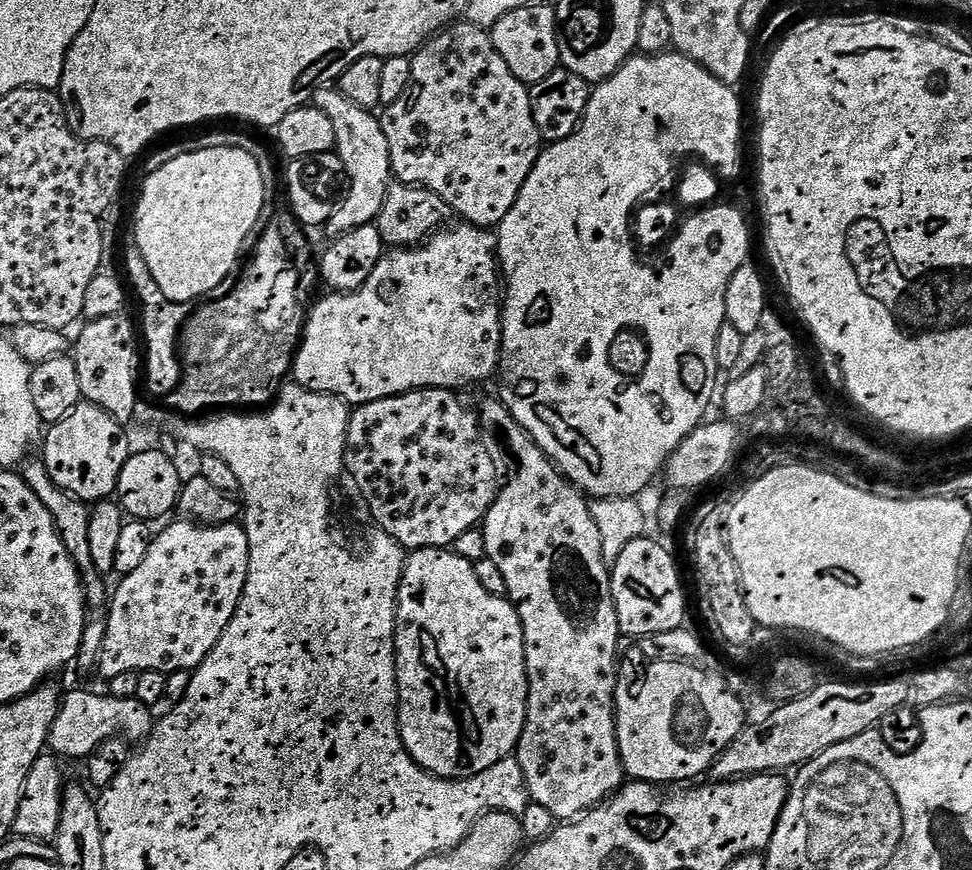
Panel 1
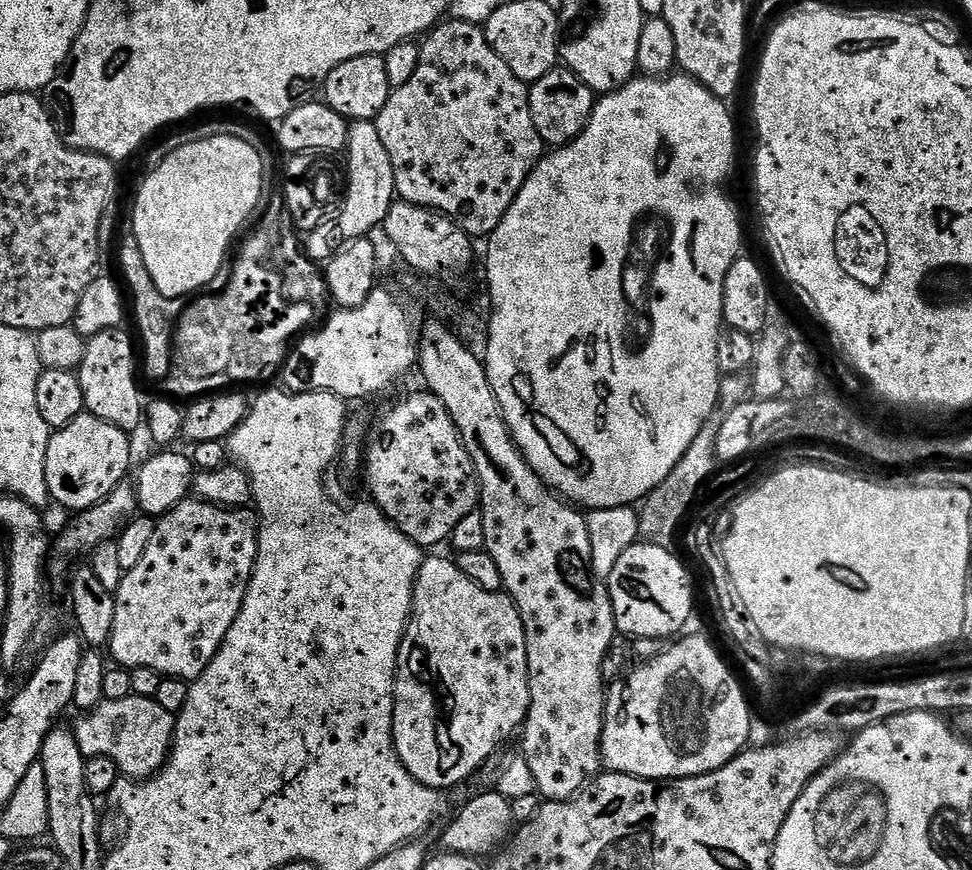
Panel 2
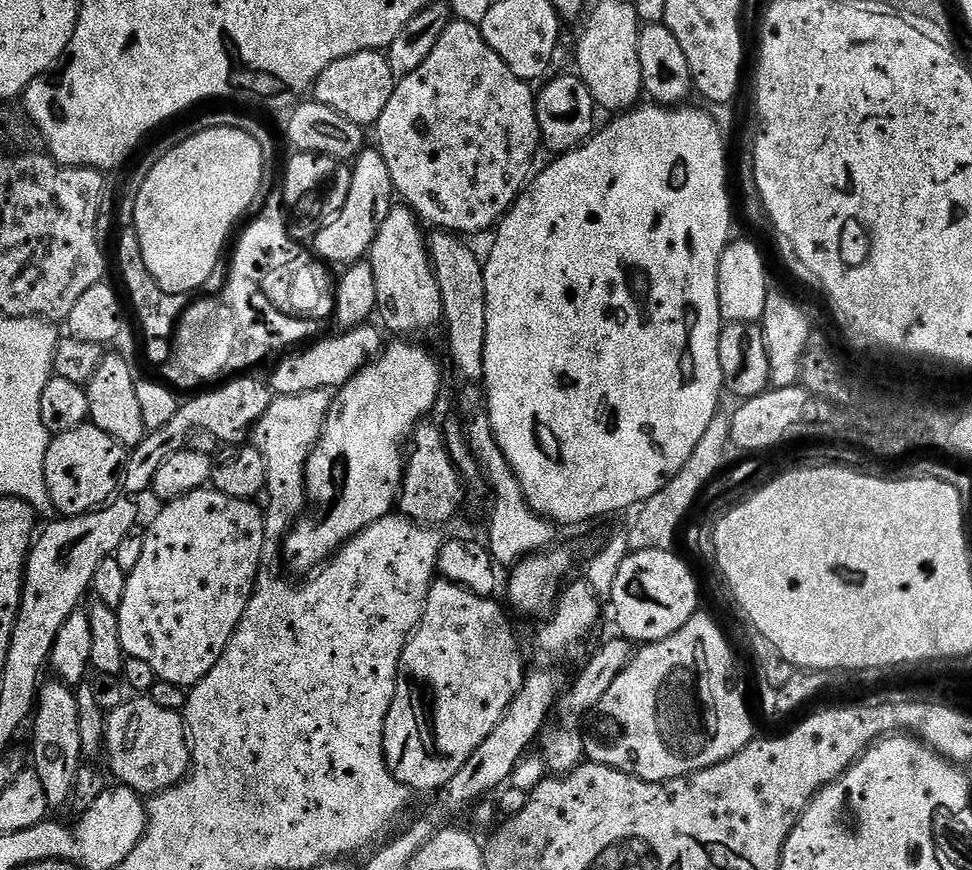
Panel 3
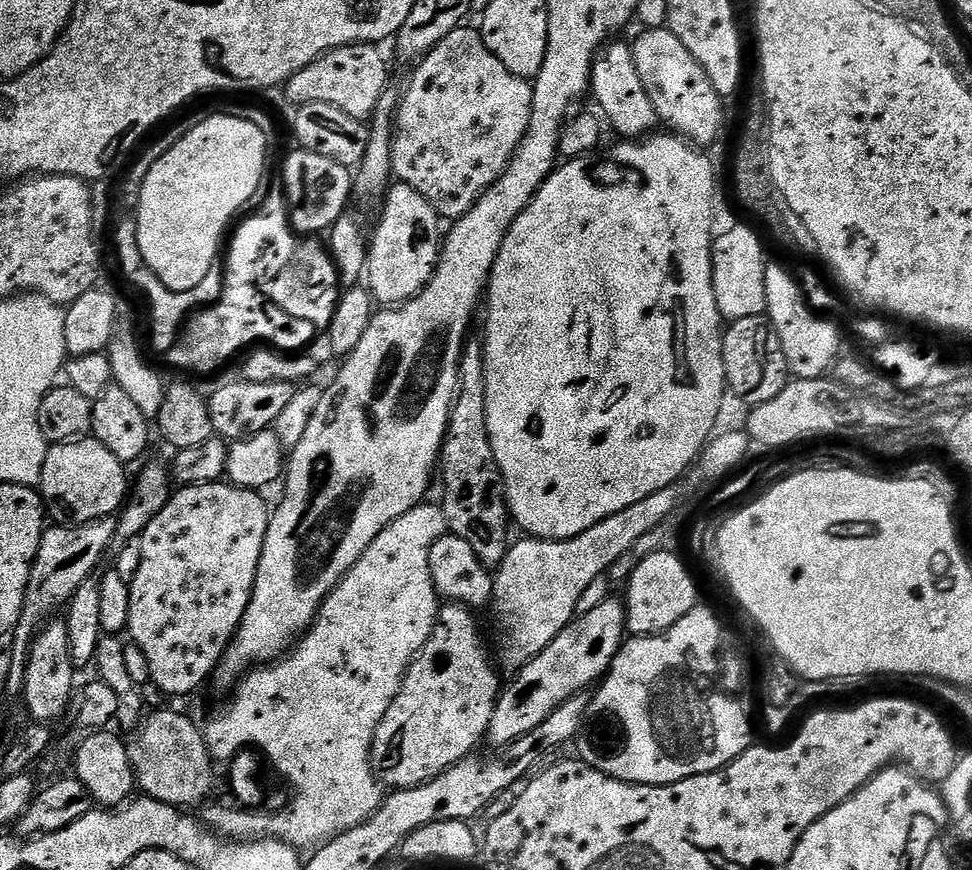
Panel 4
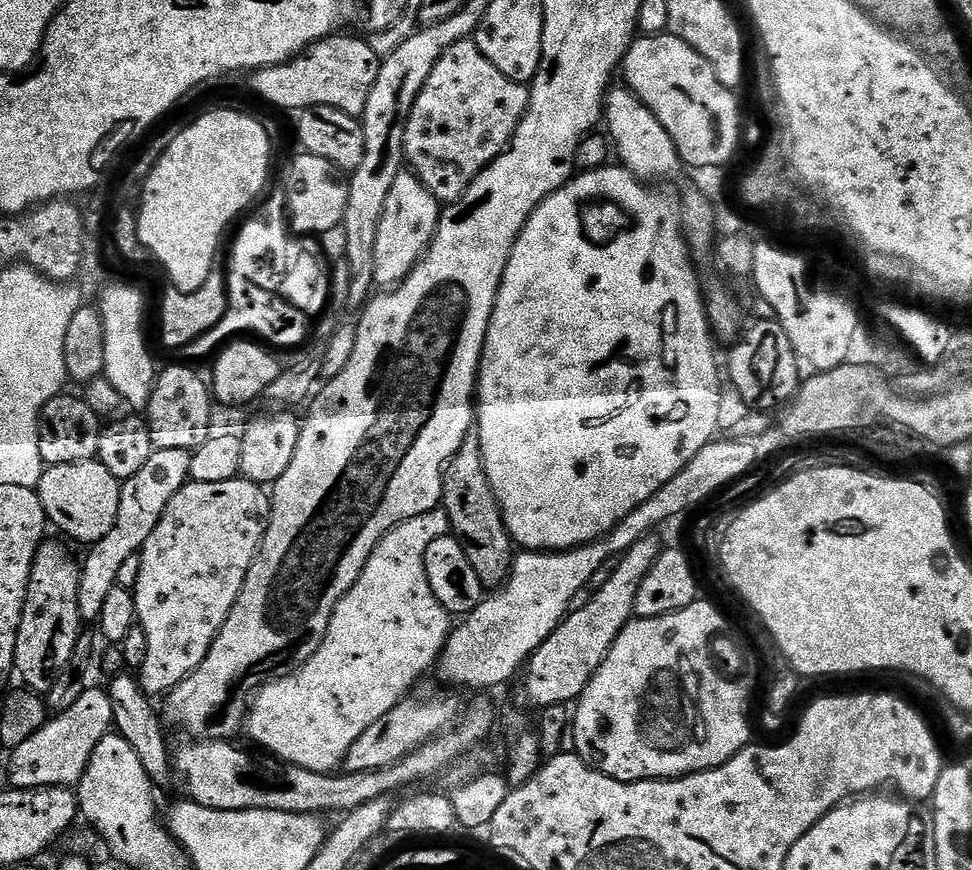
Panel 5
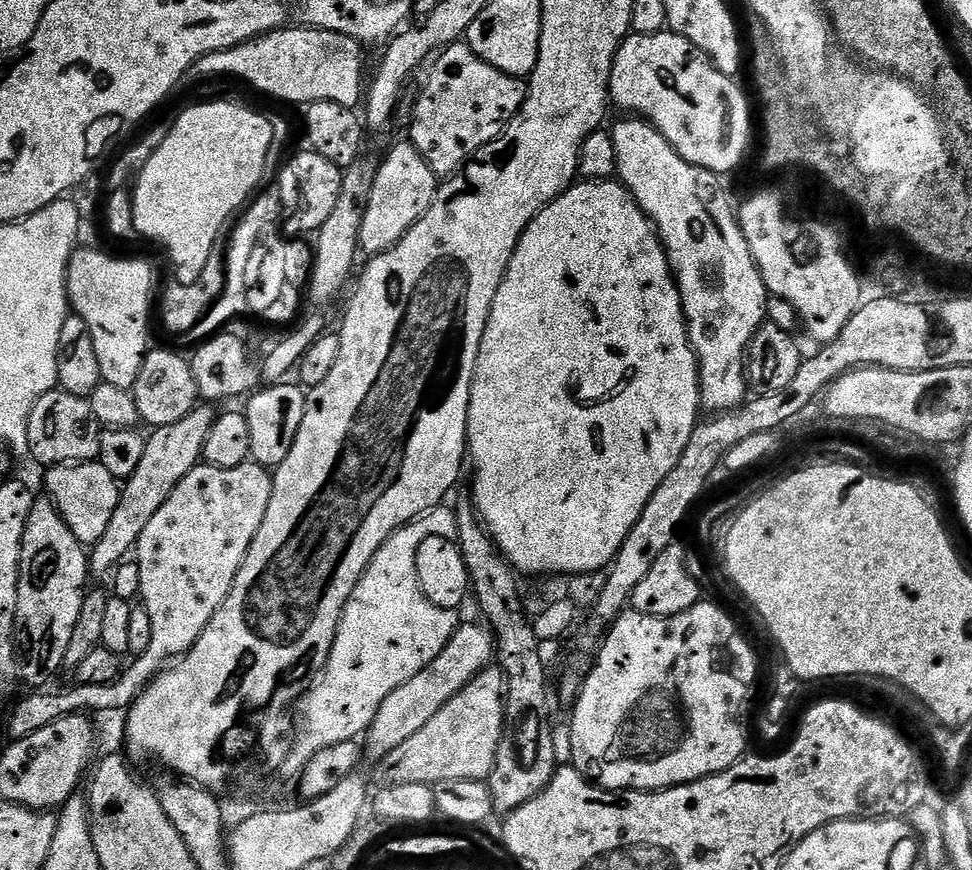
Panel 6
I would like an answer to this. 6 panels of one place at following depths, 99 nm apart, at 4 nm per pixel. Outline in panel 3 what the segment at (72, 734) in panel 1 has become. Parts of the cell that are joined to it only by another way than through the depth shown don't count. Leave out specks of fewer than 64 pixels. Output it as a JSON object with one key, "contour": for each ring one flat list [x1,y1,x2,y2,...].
{"contour":[[128,698,117,708,107,713,104,726,104,748,108,752,108,764,117,776,119,783,125,788,132,788,141,797,151,798,158,792,165,792,180,783,192,767,192,749,186,735,184,717,179,711,167,708,152,698]]}

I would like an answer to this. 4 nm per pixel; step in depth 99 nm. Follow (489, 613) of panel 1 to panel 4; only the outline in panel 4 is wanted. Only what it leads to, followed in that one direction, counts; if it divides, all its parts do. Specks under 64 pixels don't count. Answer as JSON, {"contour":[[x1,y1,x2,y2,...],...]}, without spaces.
{"contour":[[445,603,439,609,436,625,426,646,408,667,408,673,404,675,390,710,386,710,386,718,382,718,374,734,372,770,381,785,399,790,430,782,447,768,467,760,479,749,476,747,479,746,480,740,482,744,487,737,490,718,494,718,494,708,502,691,502,683,500,684,499,678,496,677,497,665,494,660,492,665,488,648,480,637,480,628,471,615,475,616,463,604]]}

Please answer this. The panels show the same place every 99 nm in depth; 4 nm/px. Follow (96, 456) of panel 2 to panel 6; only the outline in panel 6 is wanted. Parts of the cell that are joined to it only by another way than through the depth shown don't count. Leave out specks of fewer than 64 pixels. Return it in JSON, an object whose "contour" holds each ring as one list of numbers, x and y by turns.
{"contour":[[81,462,78,464,53,464,44,476,44,488,47,499,58,510,58,514,70,526,74,538,85,546,91,546,106,534,106,526,110,526,110,518,114,518,114,510,118,510,118,502,122,491,121,481,106,470,98,462]]}

